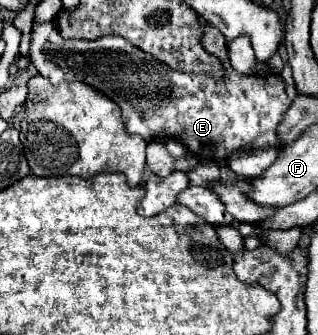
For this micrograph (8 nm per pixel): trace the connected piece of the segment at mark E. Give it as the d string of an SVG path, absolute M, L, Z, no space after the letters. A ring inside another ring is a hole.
M53 22L35 24L31 30L31 46L29 46L29 60L37 68L37 72L45 78L49 78L53 84L59 84L61 80L79 80L85 82L103 94L107 94L121 110L123 110L123 122L127 126L129 134L139 134L145 140L151 140L151 136L159 134L163 138L177 138L183 142L183 146L193 152L199 158L209 160L227 160L233 152L243 148L263 148L263 146L279 146L279 140L275 136L275 128L287 108L291 106L291 100L285 94L285 84L281 76L269 74L269 76L239 76L227 58L227 46L223 36L207 24L203 28L203 46L209 54L219 56L225 74L221 78L207 76L207 74L183 74L175 72L171 68L165 68L165 64L159 64L153 56L147 56L143 50L133 46L121 36L103 36L97 40L71 40L63 38Z

